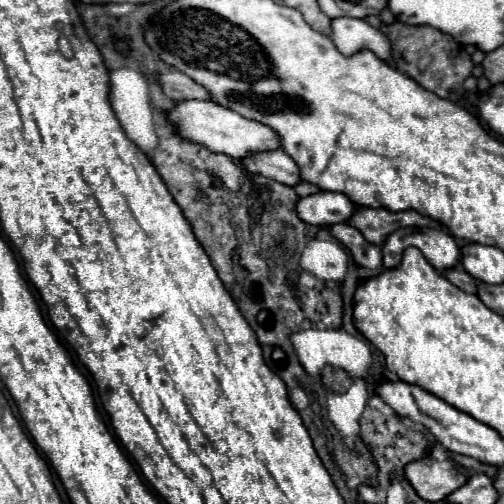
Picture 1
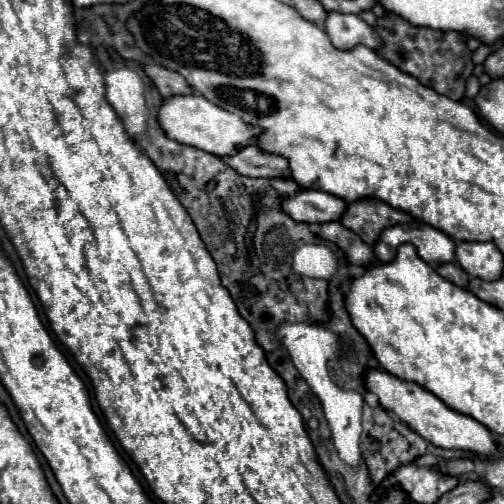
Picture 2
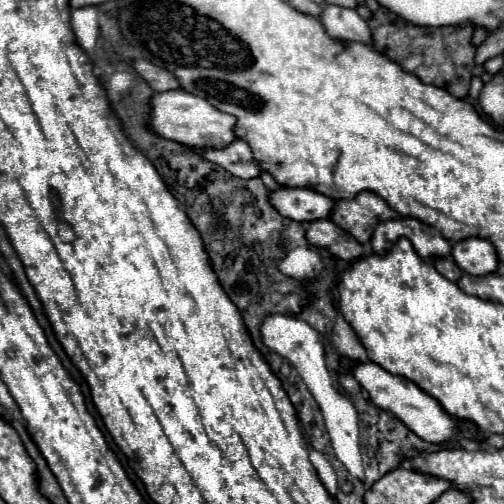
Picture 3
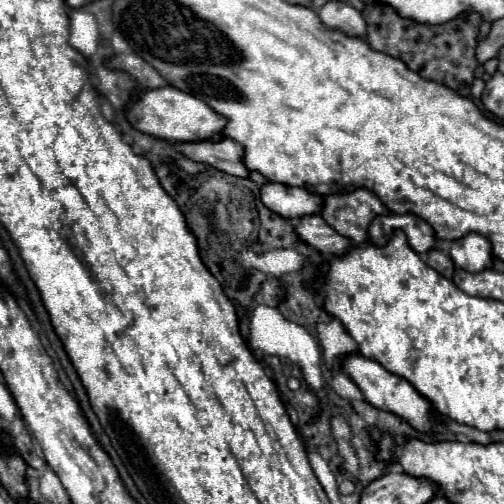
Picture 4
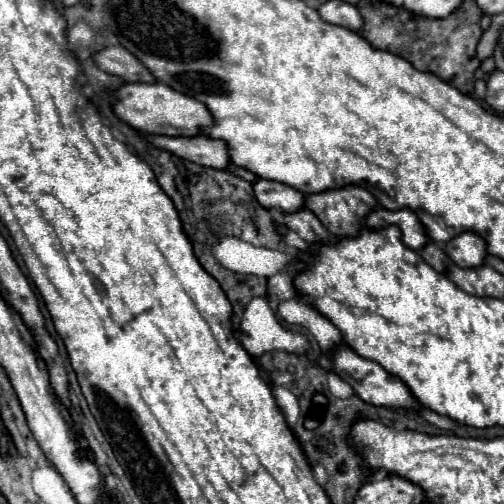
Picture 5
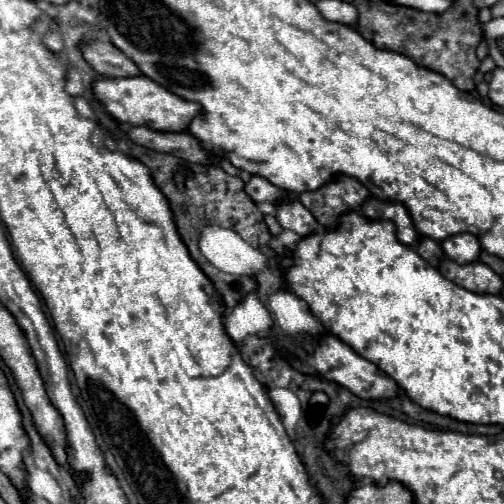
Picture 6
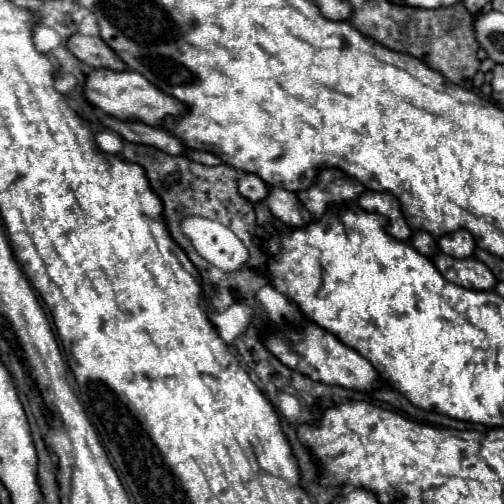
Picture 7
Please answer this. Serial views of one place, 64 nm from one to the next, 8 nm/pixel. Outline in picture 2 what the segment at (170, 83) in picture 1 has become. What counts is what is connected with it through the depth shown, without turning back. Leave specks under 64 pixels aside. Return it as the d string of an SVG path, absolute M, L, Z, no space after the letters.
M148 64L148 66L144 66L144 70L164 98L178 96L178 94L194 94L194 90L188 86L184 76L180 76L174 70L168 70L168 68L156 66L156 64Z

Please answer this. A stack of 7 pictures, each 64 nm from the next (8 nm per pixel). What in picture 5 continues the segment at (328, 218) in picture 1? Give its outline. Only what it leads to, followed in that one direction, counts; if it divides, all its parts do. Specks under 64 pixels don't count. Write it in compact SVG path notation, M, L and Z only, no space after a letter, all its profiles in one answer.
M258 180L254 184L256 200L268 210L280 210L282 214L292 214L304 208L304 194L296 188L290 188L272 180Z

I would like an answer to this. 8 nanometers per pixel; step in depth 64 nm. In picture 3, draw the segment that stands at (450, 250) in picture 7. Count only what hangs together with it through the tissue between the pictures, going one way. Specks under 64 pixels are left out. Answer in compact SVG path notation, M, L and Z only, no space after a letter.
M468 238L452 246L454 262L472 276L488 276L498 268L498 254L490 240Z

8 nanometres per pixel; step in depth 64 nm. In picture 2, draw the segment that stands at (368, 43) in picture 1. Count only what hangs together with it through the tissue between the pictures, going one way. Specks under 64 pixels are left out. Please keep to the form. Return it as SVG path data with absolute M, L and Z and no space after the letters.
M330 12L326 18L326 34L338 50L352 50L358 44L364 44L372 50L382 48L382 40L374 28L370 28L356 14L338 14Z

